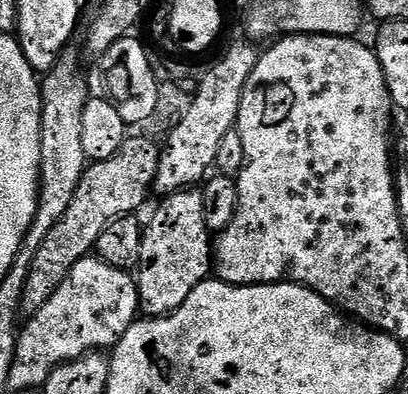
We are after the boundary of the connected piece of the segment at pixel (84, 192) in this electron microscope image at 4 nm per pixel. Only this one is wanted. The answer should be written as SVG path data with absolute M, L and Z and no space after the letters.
M130 134L115 157L86 166L79 189L67 209L67 213L47 233L43 245L37 250L35 261L27 273L23 311L32 317L51 301L51 297L63 285L63 281L75 269L75 265L96 248L103 229L128 215L137 215L148 201L153 182L159 173L162 148L156 138Z

